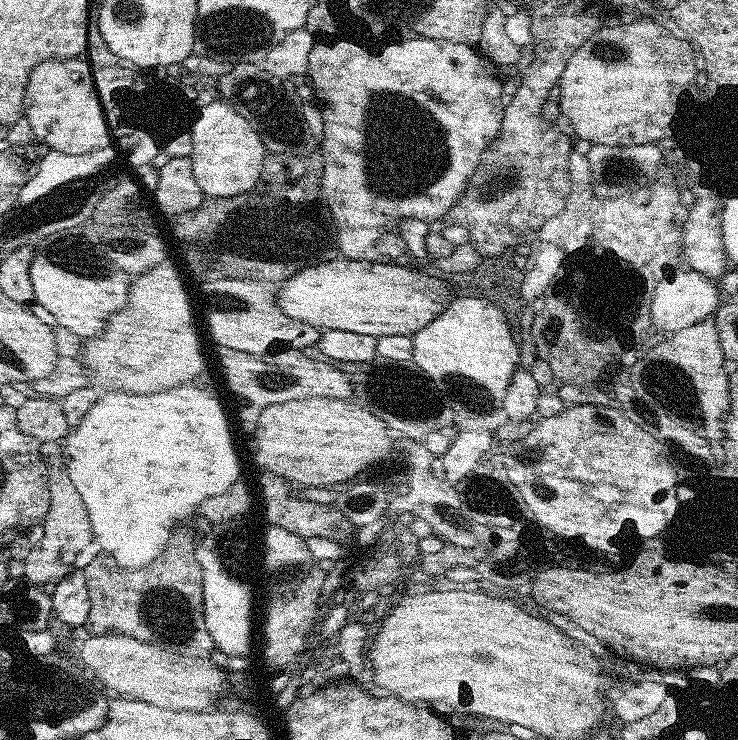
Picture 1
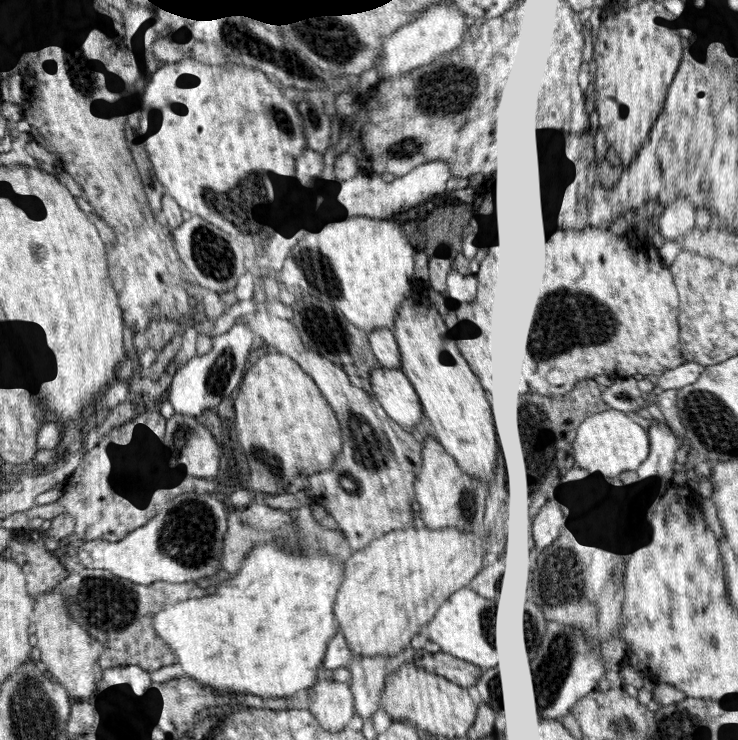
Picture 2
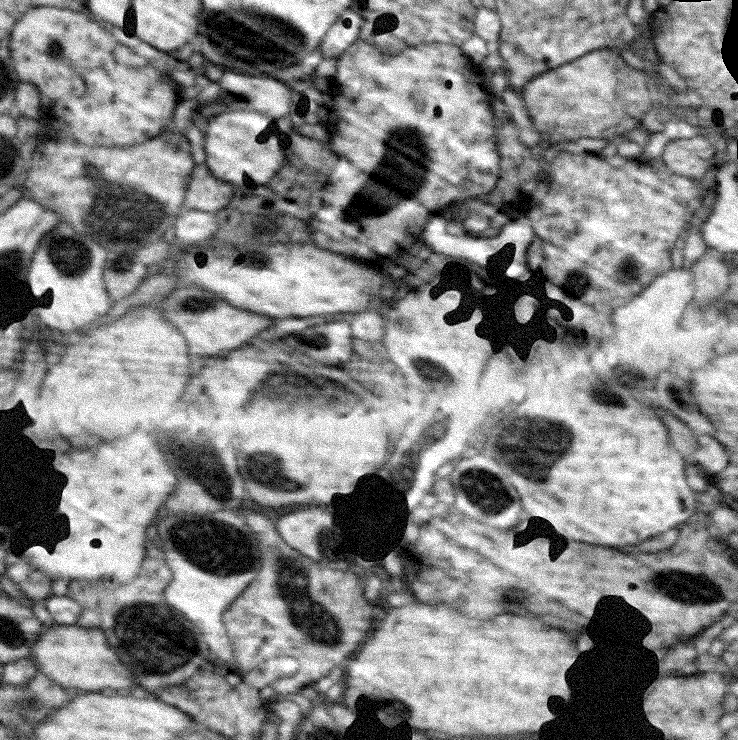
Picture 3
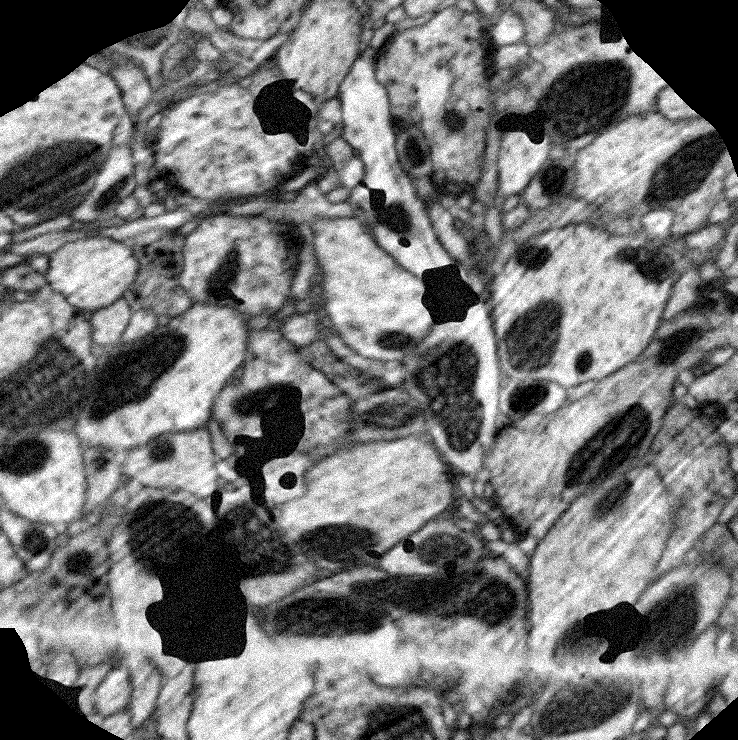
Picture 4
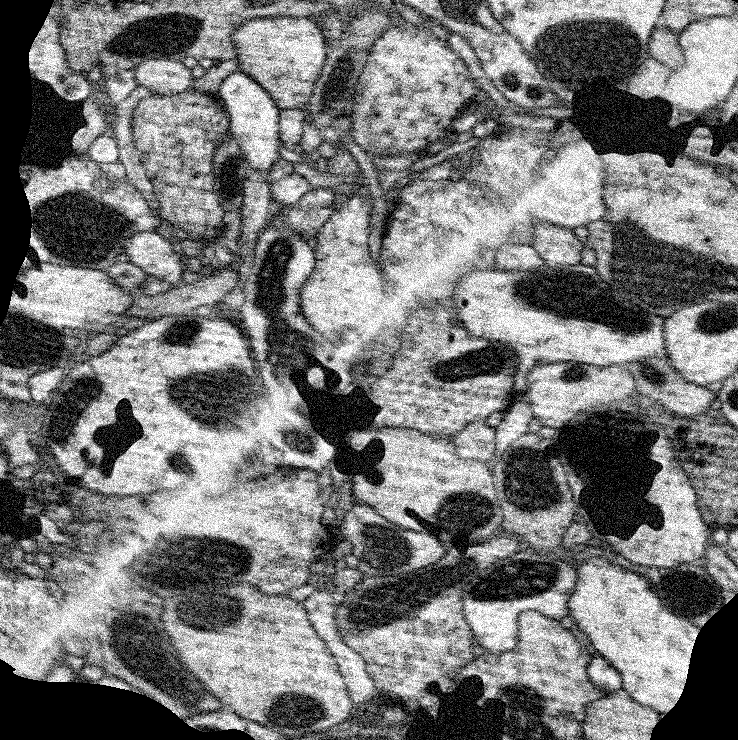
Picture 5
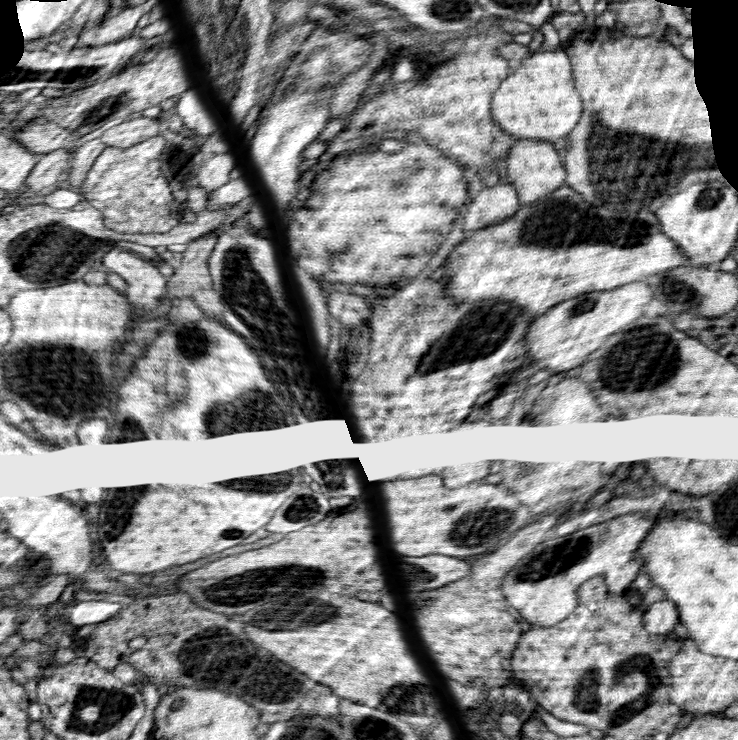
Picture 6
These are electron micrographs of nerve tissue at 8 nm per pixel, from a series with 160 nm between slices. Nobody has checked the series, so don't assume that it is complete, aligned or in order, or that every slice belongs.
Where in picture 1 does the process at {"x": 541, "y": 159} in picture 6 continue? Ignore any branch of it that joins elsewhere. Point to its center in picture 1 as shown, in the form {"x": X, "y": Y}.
{"x": 178, "y": 194}

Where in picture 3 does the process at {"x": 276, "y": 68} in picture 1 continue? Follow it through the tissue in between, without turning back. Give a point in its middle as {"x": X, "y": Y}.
{"x": 344, "y": 33}

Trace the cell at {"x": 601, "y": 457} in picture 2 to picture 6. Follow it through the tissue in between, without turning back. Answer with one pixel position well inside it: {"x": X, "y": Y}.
{"x": 543, "y": 95}

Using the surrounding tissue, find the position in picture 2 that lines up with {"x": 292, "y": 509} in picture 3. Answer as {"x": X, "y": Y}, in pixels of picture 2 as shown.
{"x": 228, "y": 465}

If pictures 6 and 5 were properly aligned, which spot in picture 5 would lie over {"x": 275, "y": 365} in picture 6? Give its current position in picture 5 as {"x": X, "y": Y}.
{"x": 268, "y": 349}

